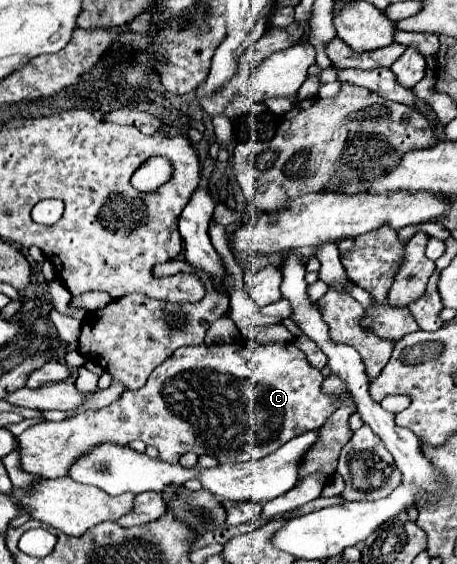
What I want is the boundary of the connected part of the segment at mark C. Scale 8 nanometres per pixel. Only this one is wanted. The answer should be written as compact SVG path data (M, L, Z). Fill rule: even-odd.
M236 340L232 344L212 344L212 346L190 346L178 348L162 366L158 366L148 382L138 388L124 392L116 402L98 410L82 412L62 422L40 422L18 436L20 468L28 474L40 478L60 478L66 476L70 460L76 460L102 440L114 440L116 444L128 444L132 440L142 440L148 446L156 446L162 460L178 462L182 454L208 454L220 462L250 462L276 452L288 440L309 430L320 428L326 418L334 412L334 402L320 390L324 376L316 370L294 342L274 342L274 344L254 344L252 340Z

